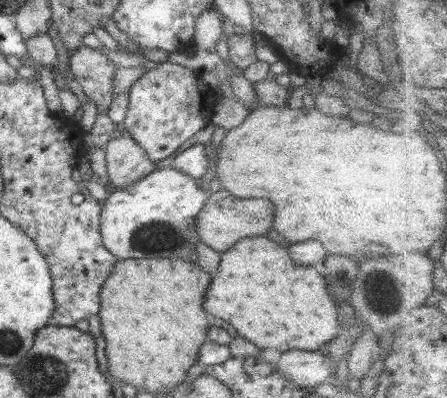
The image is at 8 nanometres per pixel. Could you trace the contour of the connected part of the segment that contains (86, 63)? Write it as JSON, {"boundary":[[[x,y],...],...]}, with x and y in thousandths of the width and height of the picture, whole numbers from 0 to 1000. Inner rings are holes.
{"boundary":[[[183,116],[154,146],[161,186],[197,249],[206,249],[219,284],[237,284],[255,246],[251,193],[257,163],[242,136]]]}

